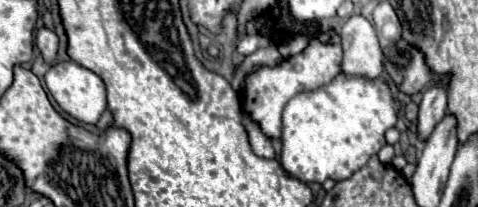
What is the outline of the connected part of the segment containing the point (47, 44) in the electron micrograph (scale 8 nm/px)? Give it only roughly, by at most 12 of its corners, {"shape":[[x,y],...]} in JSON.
{"shape":[[36,30],[36,46],[44,60],[52,62],[58,38],[52,30]]}

